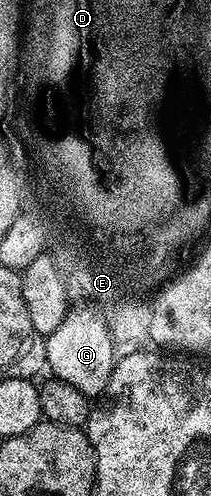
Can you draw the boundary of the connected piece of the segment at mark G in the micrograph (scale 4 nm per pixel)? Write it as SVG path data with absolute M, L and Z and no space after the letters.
M75 311L60 320L56 332L45 335L46 364L53 377L80 388L88 396L101 396L106 391L115 362L110 359L110 339L106 335L102 318L93 311Z

